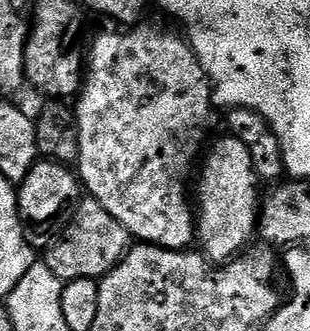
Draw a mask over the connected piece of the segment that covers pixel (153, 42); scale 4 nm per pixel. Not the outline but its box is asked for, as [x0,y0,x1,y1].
[75,24,215,250]

